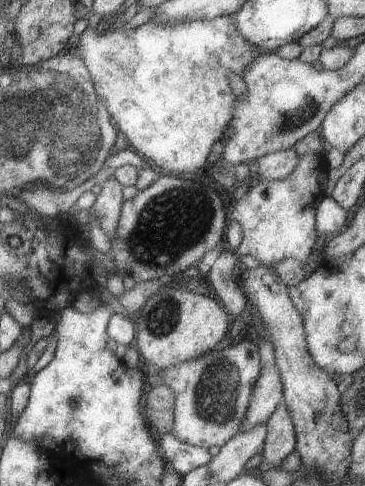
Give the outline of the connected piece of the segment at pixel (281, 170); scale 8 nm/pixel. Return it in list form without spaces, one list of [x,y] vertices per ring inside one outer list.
[[[287,149],[257,158],[257,179],[283,180],[293,172],[299,157],[295,150]]]

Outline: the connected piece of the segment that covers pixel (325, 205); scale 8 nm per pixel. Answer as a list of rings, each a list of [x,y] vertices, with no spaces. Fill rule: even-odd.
[[[323,196],[315,205],[315,234],[330,237],[339,233],[348,222],[347,213],[333,198]]]

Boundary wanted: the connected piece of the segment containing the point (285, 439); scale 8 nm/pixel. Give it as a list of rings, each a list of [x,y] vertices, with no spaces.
[[[283,402],[275,407],[266,420],[266,437],[263,458],[271,469],[278,469],[281,461],[295,448],[293,424]]]

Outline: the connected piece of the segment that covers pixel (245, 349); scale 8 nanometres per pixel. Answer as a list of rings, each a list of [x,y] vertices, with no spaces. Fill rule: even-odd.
[[[247,337],[219,351],[209,351],[175,366],[150,370],[153,380],[173,390],[173,430],[171,434],[187,444],[209,448],[223,446],[233,438],[249,408],[251,390],[261,370],[257,345]]]

